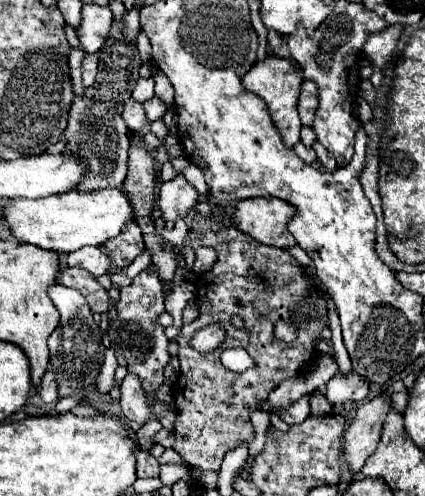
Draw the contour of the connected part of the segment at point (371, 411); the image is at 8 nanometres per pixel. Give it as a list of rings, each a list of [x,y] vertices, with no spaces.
[[[377,396],[357,406],[355,418],[343,436],[343,456],[345,462],[349,464],[351,474],[357,474],[363,468],[365,460],[375,452],[383,430],[383,420],[387,414],[389,414],[387,396]]]

